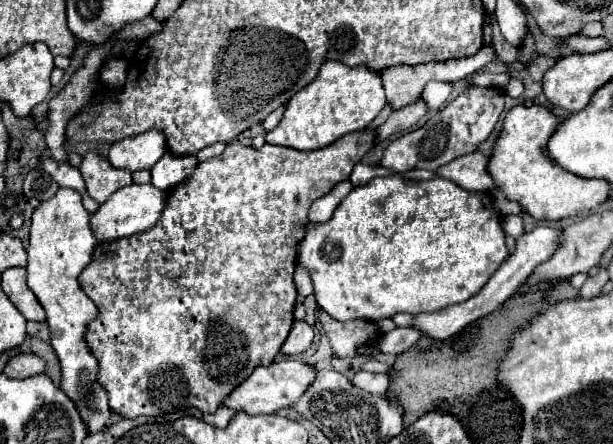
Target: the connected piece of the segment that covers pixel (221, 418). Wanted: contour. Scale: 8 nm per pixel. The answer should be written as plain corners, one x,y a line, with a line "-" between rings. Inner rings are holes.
222,406
214,414
204,414
202,420
208,424
214,424
214,426
226,426
228,420
232,418
232,414
234,414
234,410
230,410
228,406

